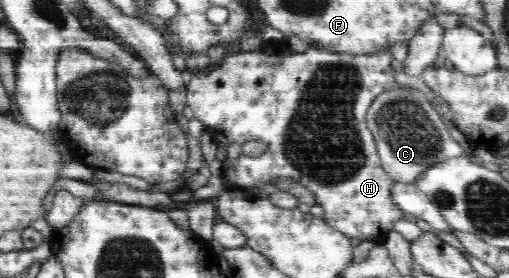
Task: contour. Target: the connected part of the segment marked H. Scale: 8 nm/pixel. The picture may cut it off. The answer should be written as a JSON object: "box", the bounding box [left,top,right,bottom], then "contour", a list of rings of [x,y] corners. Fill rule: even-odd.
{"box":[186,46,405,242],"contour":[[[309,46],[305,51],[292,52],[287,50],[281,52],[280,50],[259,50],[259,51],[237,51],[233,50],[227,53],[222,59],[222,62],[203,75],[193,75],[190,82],[186,83],[186,106],[187,113],[191,117],[196,117],[205,126],[205,130],[210,132],[213,141],[220,147],[226,149],[226,160],[222,162],[223,176],[228,181],[237,185],[242,189],[253,188],[255,190],[262,188],[264,184],[270,183],[274,178],[287,177],[292,178],[298,184],[302,184],[302,187],[306,187],[306,190],[310,191],[316,199],[315,205],[321,206],[324,210],[324,216],[322,220],[326,221],[330,229],[342,233],[348,238],[356,238],[361,242],[367,241],[382,241],[385,242],[389,232],[394,231],[394,223],[399,220],[403,220],[405,214],[402,210],[392,201],[392,187],[394,181],[388,177],[386,171],[382,168],[380,157],[377,153],[375,140],[372,133],[368,130],[365,116],[372,104],[372,101],[382,93],[386,91],[399,89],[400,84],[396,83],[394,79],[394,69],[392,69],[392,53],[388,48],[386,50],[380,50],[376,54],[344,54],[342,52],[326,52],[321,47]],[[246,142],[265,142],[267,144],[267,151],[257,157],[250,157],[242,153],[242,144]]]}

